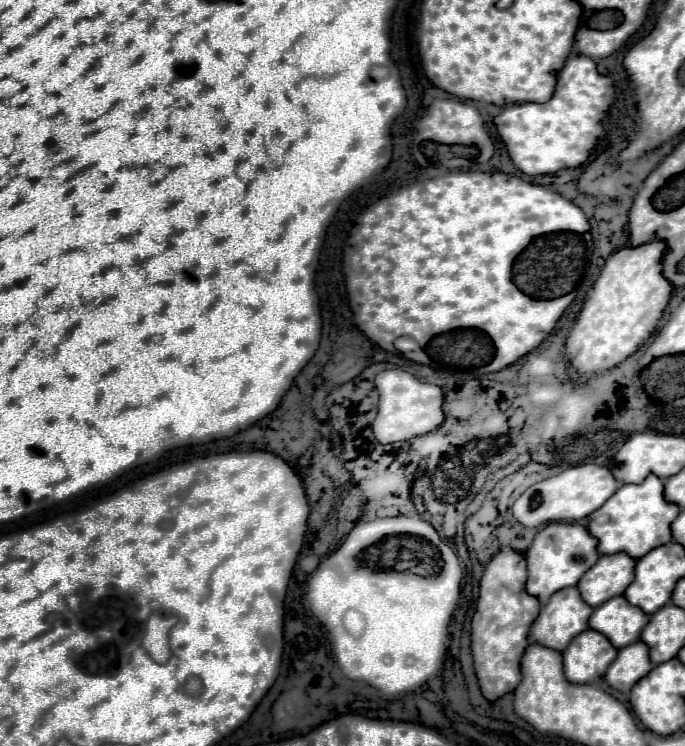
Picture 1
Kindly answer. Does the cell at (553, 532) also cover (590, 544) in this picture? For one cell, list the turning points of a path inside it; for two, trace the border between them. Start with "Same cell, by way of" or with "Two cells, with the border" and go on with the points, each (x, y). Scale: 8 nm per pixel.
Same cell, by way of (572, 542)

